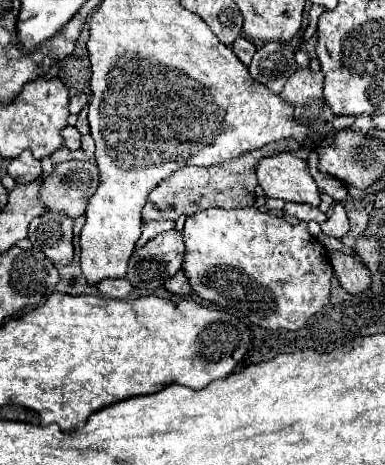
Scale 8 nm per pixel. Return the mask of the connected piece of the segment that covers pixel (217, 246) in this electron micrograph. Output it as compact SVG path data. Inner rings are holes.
M245 207L245 209L233 209L233 211L225 211L225 209L205 209L205 211L197 211L195 215L187 217L185 221L185 229L183 229L183 239L185 239L185 259L183 259L183 271L185 277L191 281L193 293L197 293L201 299L213 301L217 303L217 307L221 309L229 309L239 313L241 317L245 317L247 321L261 325L265 329L289 329L289 331L297 331L301 329L309 317L313 317L319 309L323 309L329 303L329 283L331 283L331 275L333 275L333 267L329 265L329 257L325 253L325 247L321 247L317 243L317 239L307 231L307 223L299 221L295 225L285 223L281 217L273 217L265 211L259 211L255 207Z

